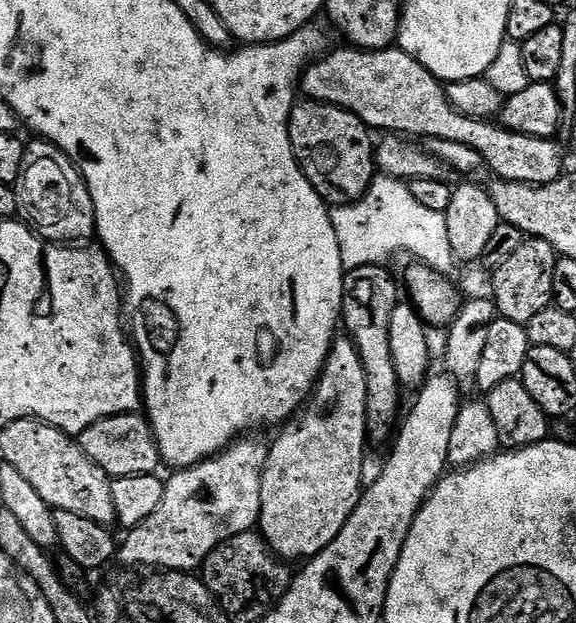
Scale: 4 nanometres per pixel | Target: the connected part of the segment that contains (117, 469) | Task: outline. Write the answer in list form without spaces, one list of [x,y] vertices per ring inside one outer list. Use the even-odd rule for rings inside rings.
[[[142,413],[118,414],[105,420],[97,420],[97,424],[89,424],[85,432],[77,436],[79,447],[97,464],[107,477],[114,480],[125,476],[145,476],[156,473],[161,466],[159,445],[151,430],[151,423]]]

